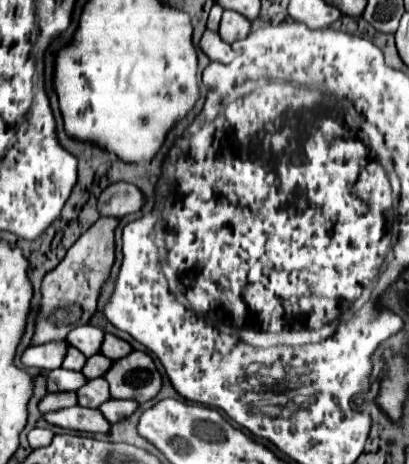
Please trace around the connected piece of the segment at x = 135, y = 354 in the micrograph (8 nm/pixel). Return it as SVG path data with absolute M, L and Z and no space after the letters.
M132 351L128 357L112 361L104 379L114 399L132 399L138 403L150 401L162 387L162 377L152 357L144 351Z

